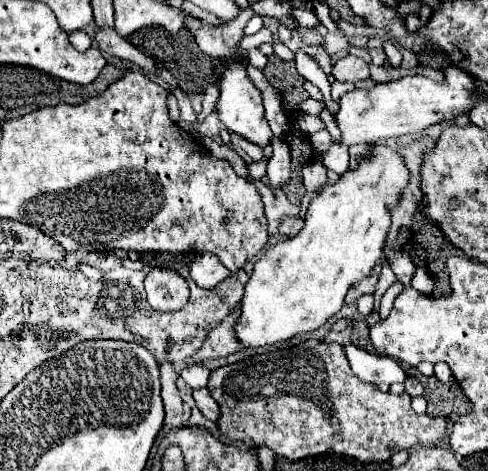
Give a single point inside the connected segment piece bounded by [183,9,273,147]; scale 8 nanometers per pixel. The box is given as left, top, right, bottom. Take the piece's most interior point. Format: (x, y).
(222, 43)

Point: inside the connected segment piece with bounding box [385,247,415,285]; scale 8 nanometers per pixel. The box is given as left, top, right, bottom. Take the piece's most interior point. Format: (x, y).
(404, 269)

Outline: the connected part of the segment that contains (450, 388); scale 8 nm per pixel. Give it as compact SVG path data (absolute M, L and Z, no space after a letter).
M437 377L423 379L427 399L427 415L443 415L443 417L461 417L469 413L469 399L463 391L455 389L455 385L441 383Z

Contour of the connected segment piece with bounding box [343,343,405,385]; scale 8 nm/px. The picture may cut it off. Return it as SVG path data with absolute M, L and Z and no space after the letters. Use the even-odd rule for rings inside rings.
M353 343L345 345L343 351L345 351L345 357L347 357L353 373L365 383L391 385L391 383L403 383L405 381L405 373L399 367L399 363L389 359L389 357L371 355Z

